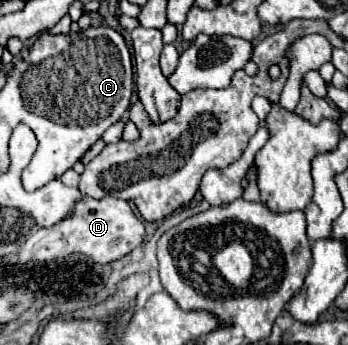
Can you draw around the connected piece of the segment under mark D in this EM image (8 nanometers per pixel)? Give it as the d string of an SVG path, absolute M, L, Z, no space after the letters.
M84 197L84 201L76 205L72 217L60 221L60 225L36 231L20 249L18 263L32 267L36 263L56 261L72 253L84 253L96 263L114 263L124 255L128 255L134 247L142 245L142 241L144 241L144 223L130 209L128 201L120 201L116 197L104 197L100 201Z

